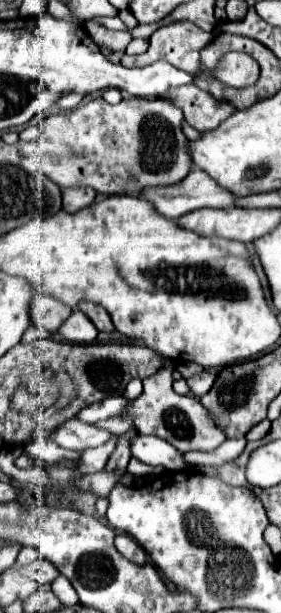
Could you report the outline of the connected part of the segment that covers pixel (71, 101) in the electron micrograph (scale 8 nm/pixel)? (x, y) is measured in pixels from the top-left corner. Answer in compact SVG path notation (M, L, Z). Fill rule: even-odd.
M65 95L65 97L55 101L55 109L65 109L65 111L67 109L75 109L81 103L81 99L83 97L77 97L77 95Z

